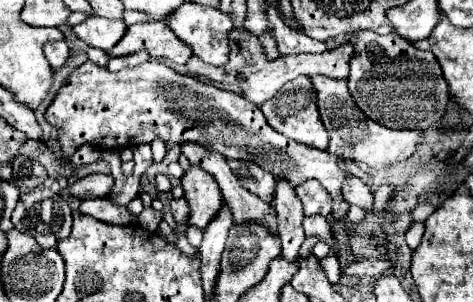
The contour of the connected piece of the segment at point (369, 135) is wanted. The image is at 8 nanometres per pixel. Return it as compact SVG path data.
M316 75L316 77L312 77L312 83L318 91L320 117L322 117L322 123L326 127L328 135L330 135L328 151L332 155L342 155L344 159L352 159L356 163L364 163L364 165L374 167L374 169L390 167L390 165L400 163L400 161L414 155L416 145L420 143L420 133L418 131L410 131L410 129L394 131L394 129L388 129L388 127L372 121L370 117L366 117L358 109L358 105L354 103L352 95L348 93L346 81Z

